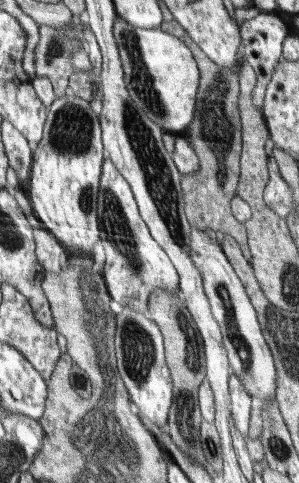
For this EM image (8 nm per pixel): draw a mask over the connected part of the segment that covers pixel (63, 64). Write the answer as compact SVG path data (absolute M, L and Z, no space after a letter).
M74 17L73 24L66 32L57 28L40 25L39 41L34 51L36 77L48 77L53 84L57 97L66 94L69 76L75 73L72 56L79 50L79 43L88 46L84 38L82 17Z

